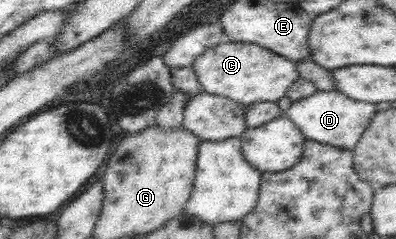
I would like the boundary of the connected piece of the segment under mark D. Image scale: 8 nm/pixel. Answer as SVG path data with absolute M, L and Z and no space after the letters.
M318 90L310 97L293 102L285 116L291 119L305 139L352 151L375 113L377 109L373 103L355 101L336 91Z

